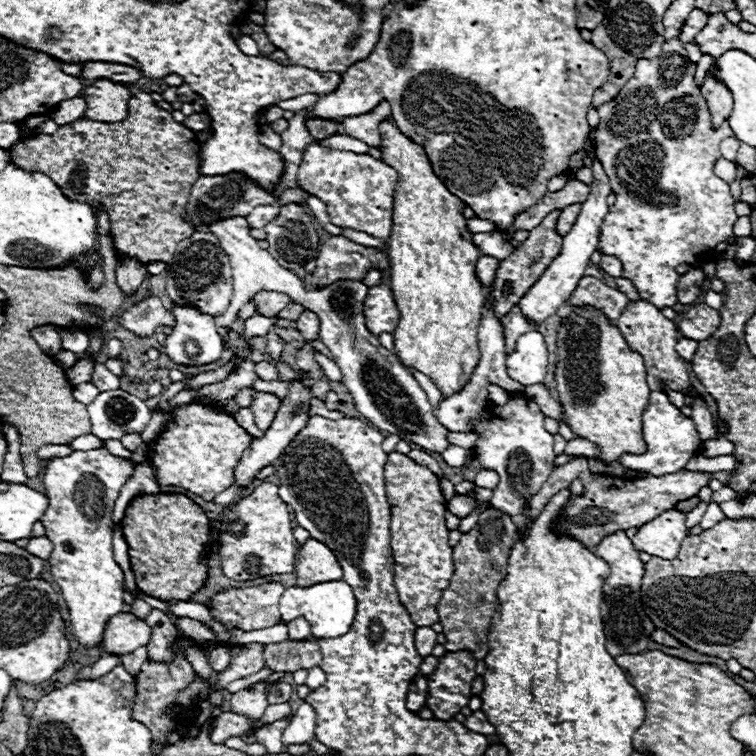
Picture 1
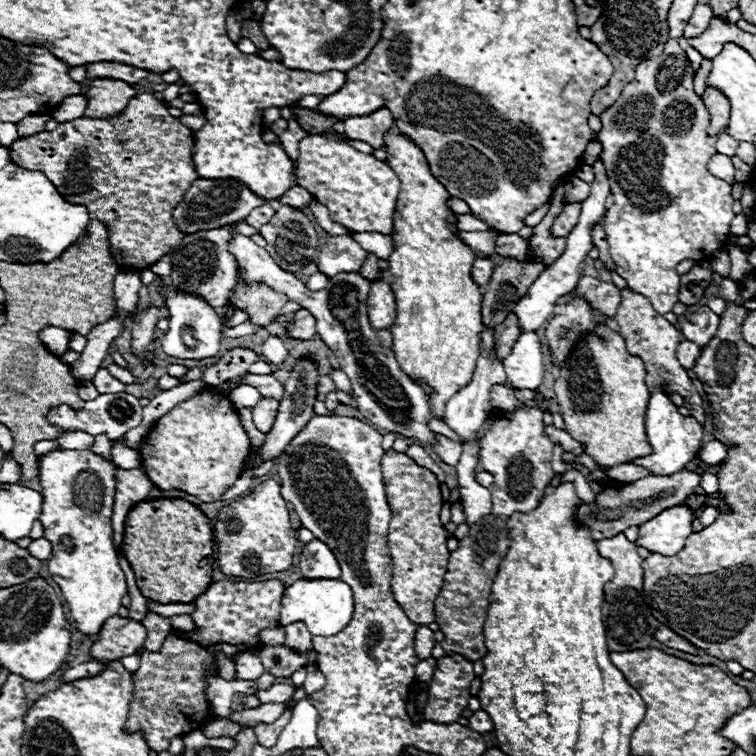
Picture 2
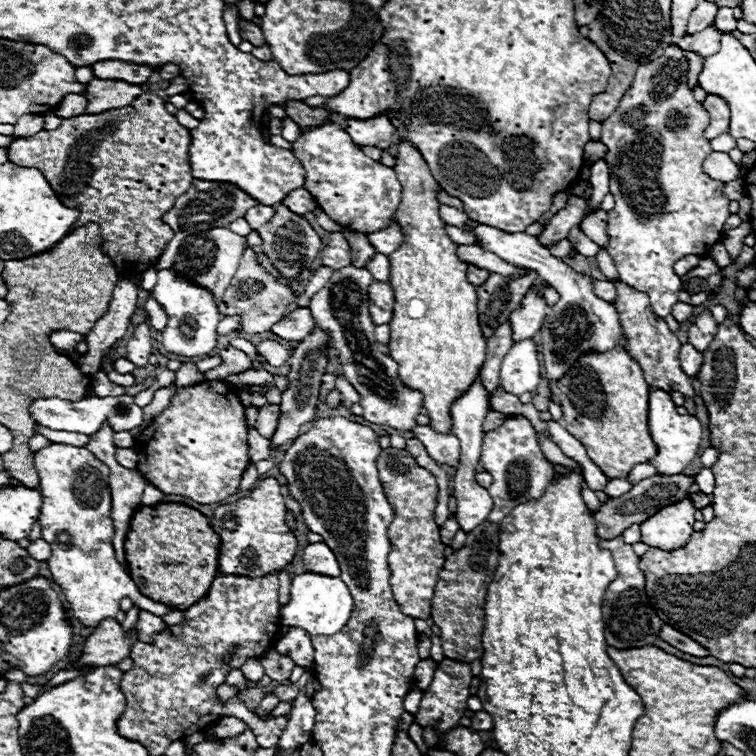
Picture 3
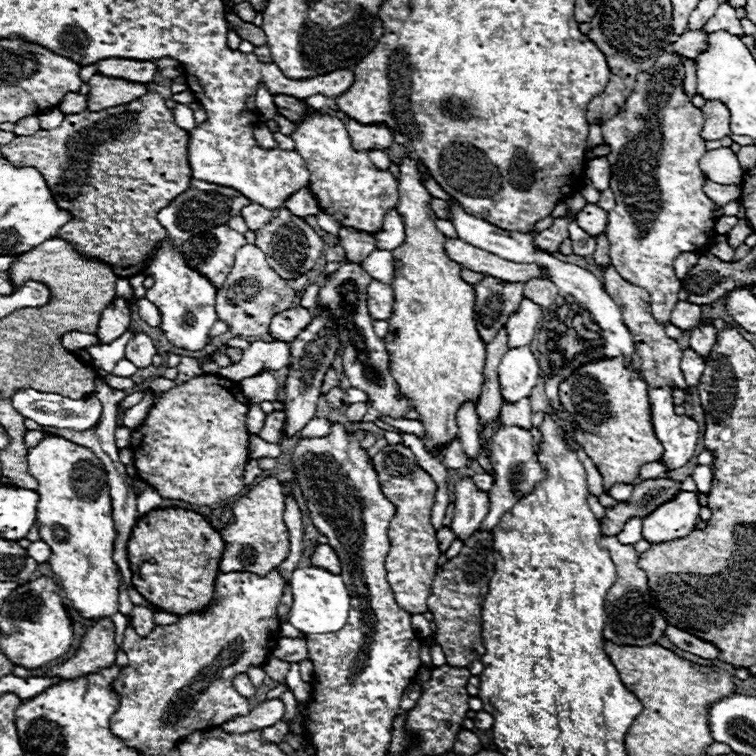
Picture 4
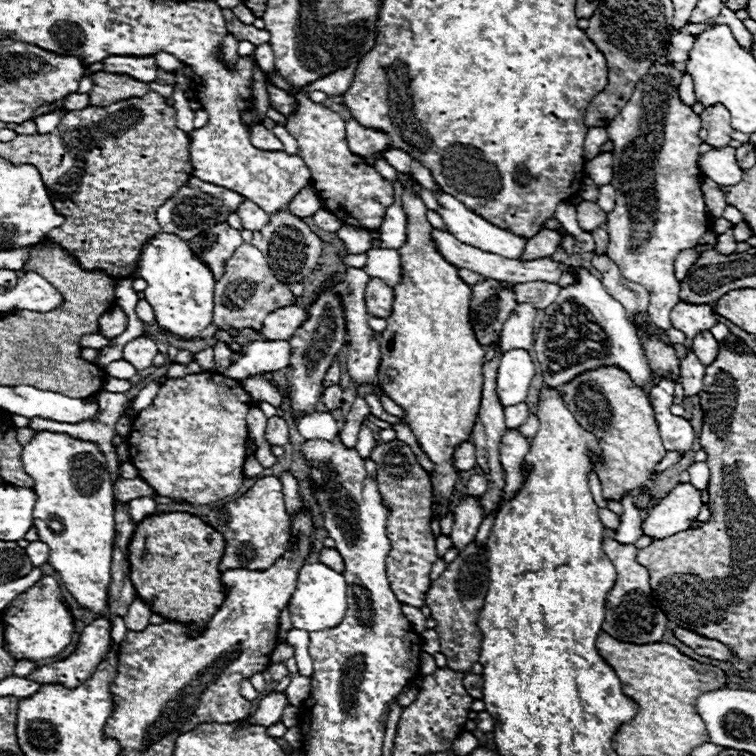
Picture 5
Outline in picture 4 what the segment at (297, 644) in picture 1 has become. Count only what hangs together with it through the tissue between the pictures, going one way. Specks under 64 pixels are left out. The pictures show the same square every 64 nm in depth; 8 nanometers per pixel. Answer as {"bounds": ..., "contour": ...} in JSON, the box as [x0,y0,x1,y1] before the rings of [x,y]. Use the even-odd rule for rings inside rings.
{"bounds":[264,656,290,682],"contour":[[[270,656],[268,662],[264,662],[264,672],[266,672],[266,676],[270,676],[272,680],[284,682],[288,670],[290,670],[290,662],[284,662],[284,660],[280,660],[280,658]]]}

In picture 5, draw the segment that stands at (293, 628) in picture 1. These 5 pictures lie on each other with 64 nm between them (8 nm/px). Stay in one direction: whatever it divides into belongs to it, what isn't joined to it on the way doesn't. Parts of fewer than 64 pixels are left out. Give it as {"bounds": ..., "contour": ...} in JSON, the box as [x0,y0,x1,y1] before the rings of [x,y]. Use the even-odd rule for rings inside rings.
{"bounds":[272,642,294,662],"contour":[[[280,642],[272,652],[272,662],[286,662],[288,658],[294,658],[294,646],[290,646],[288,642]]]}

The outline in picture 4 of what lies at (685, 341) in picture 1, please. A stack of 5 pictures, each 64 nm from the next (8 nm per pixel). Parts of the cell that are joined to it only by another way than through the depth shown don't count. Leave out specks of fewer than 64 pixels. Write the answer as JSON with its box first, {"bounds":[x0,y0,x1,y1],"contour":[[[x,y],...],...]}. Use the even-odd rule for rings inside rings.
{"bounds":[682,348,706,388],"contour":[[[686,348],[682,352],[682,372],[684,372],[684,378],[690,388],[700,382],[704,366],[706,366],[706,360],[700,354],[696,354],[692,348]]]}

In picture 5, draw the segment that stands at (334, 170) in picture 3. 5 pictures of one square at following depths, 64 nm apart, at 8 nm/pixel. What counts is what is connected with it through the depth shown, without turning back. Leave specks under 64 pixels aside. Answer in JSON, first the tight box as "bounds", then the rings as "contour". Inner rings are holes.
{"bounds":[288,94,394,230],"contour":[[[296,94],[298,108],[288,116],[288,132],[298,142],[298,154],[312,172],[312,188],[318,192],[322,206],[332,212],[342,224],[362,230],[378,230],[386,208],[394,202],[394,186],[374,166],[364,162],[364,156],[350,152],[346,142],[344,120],[326,106],[310,102],[308,96]]]}

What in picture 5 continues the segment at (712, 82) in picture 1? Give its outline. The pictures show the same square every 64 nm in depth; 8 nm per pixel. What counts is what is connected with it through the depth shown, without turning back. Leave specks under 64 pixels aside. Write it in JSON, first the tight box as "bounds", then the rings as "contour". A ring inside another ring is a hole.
{"bounds":[700,104,734,148],"contour":[[[714,104],[702,110],[702,128],[700,128],[700,140],[714,146],[724,148],[732,140],[730,134],[734,132],[730,126],[730,112],[722,104]]]}

